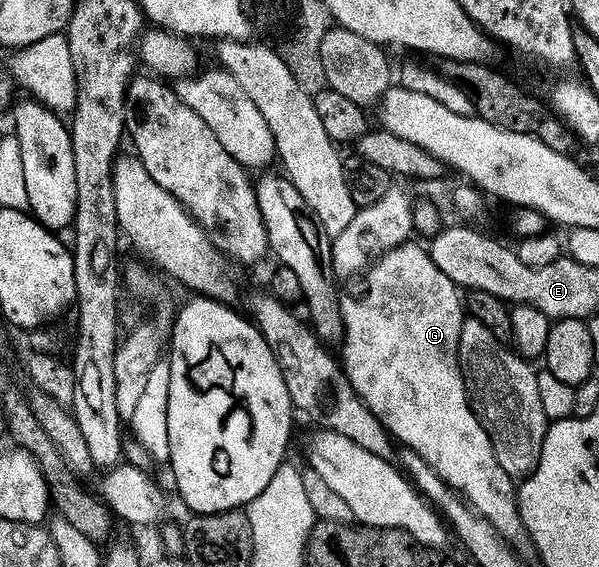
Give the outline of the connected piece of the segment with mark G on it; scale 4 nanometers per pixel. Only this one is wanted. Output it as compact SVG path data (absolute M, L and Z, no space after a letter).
M412 243L398 245L367 269L361 296L353 300L340 300L340 313L344 315L344 338L339 345L338 356L344 373L348 375L352 389L382 422L389 436L399 443L401 440L405 449L417 452L457 494L464 497L479 516L491 522L501 538L509 542L523 541L526 533L520 517L517 485L513 477L498 466L498 458L494 458L488 431L474 414L464 385L464 374L457 363L460 331L466 319L466 304L461 289L446 278L438 266L434 266L425 245L423 248Z

